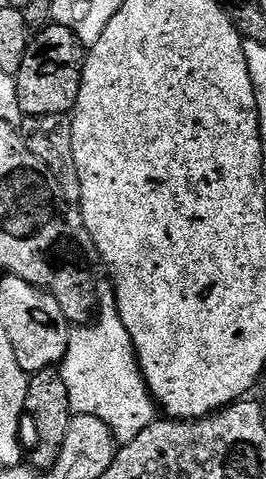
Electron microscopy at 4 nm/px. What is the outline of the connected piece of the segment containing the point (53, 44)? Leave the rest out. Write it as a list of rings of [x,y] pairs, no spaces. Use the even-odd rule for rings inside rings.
[[[49,23],[32,34],[27,55],[23,55],[23,67],[17,72],[19,107],[25,117],[72,114],[77,107],[81,76],[87,56],[86,46],[67,27]]]

